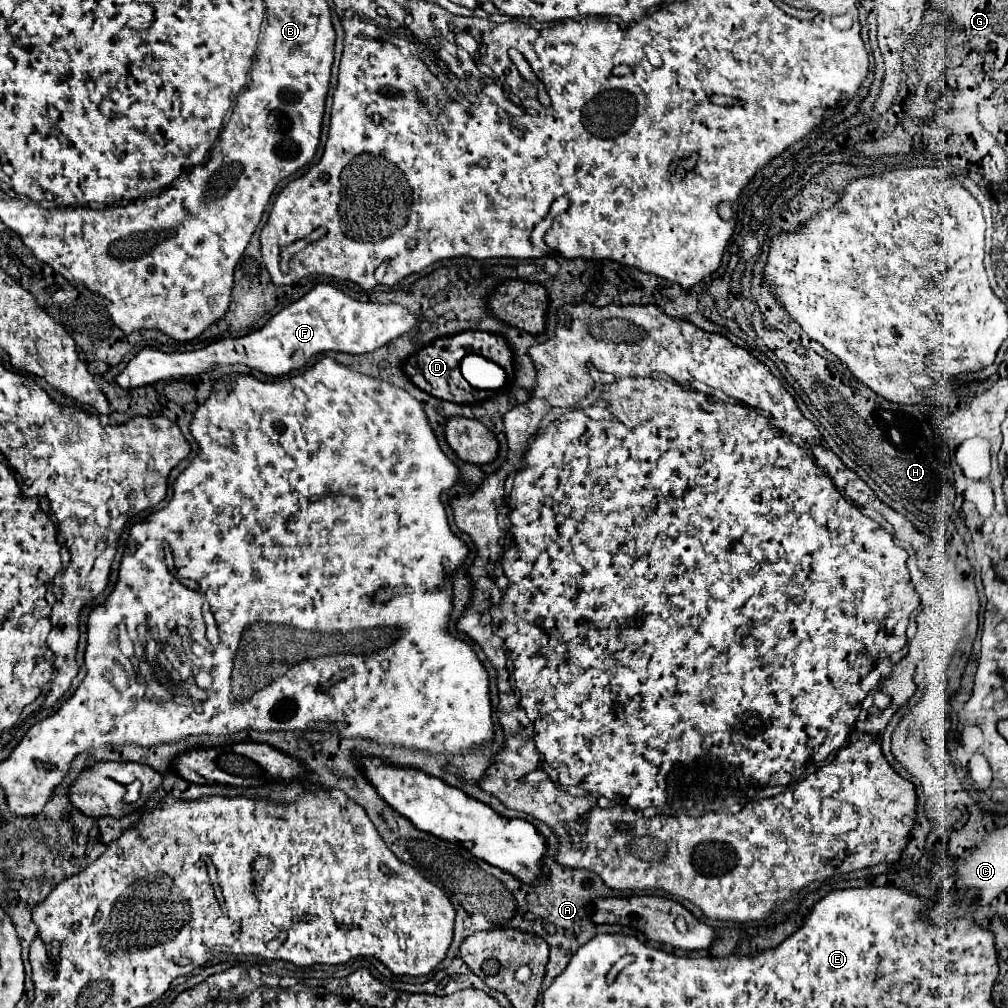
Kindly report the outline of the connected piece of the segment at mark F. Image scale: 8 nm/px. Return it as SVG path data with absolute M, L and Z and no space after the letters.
M315 285L305 297L273 315L265 327L249 335L213 341L203 349L189 353L161 353L147 347L127 363L127 367L115 377L115 383L123 389L131 389L151 385L155 381L197 377L213 371L217 365L247 365L249 369L257 369L267 377L281 377L289 371L301 369L317 353L371 353L373 349L387 345L395 337L401 337L401 333L413 329L413 323L417 323L417 317L401 305L361 303L331 285Z

